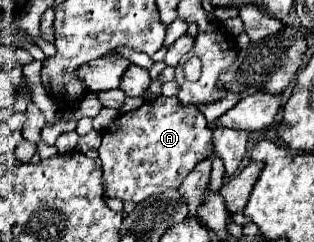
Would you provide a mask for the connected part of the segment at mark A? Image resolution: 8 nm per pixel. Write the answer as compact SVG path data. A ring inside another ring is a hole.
M156 97L134 111L116 117L110 127L102 132L102 145L98 147L102 159L102 181L106 197L116 197L122 201L140 203L150 195L158 195L166 189L180 187L184 177L206 157L212 155L214 143L210 139L214 131L208 127L206 117L194 105L182 105L176 97Z

